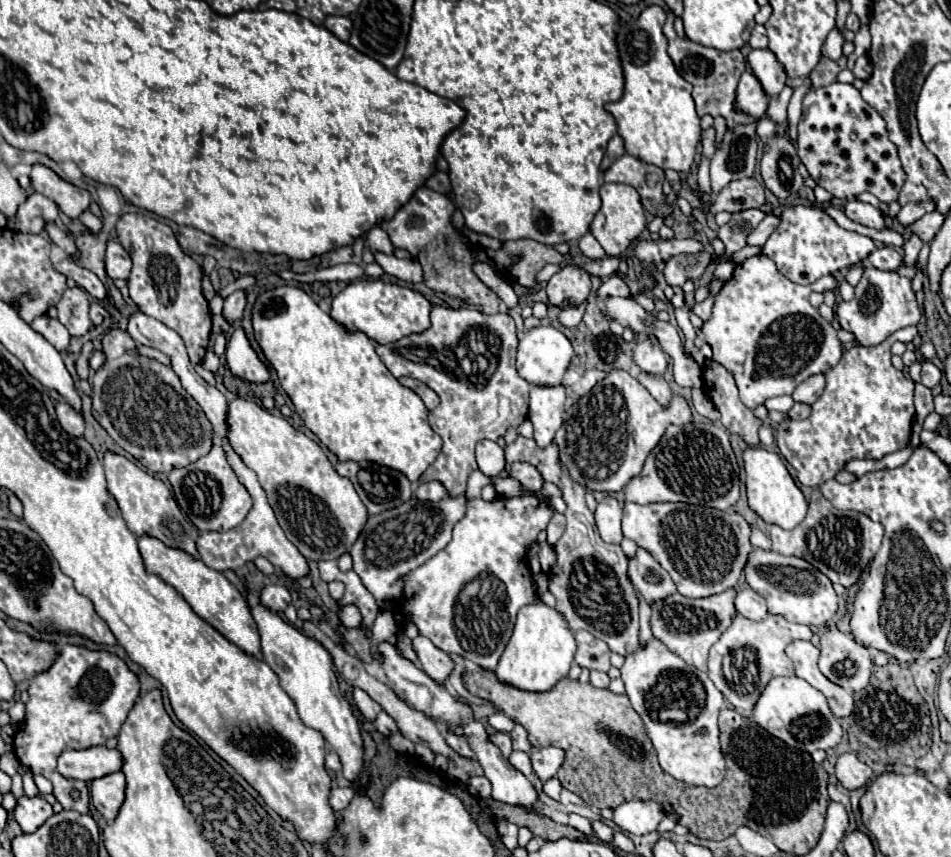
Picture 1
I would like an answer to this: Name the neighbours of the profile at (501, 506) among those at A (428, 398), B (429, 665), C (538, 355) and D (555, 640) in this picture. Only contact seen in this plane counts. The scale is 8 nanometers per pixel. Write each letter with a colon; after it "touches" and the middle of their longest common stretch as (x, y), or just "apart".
A: apart
B: touches (433, 644)
C: apart
D: touches (512, 631)

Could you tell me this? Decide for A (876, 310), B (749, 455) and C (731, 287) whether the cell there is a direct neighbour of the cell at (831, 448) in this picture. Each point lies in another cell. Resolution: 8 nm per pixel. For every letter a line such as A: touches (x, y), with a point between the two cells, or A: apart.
A: touches (886, 337)
B: touches (783, 459)
C: touches (836, 363)

